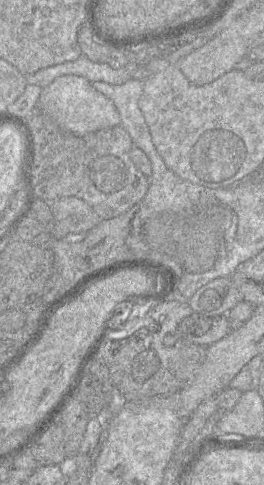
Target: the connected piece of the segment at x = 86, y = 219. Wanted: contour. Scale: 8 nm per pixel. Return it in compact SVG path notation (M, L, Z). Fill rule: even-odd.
M65 197L51 202L53 217L67 233L88 232L100 221L100 217L84 200Z

